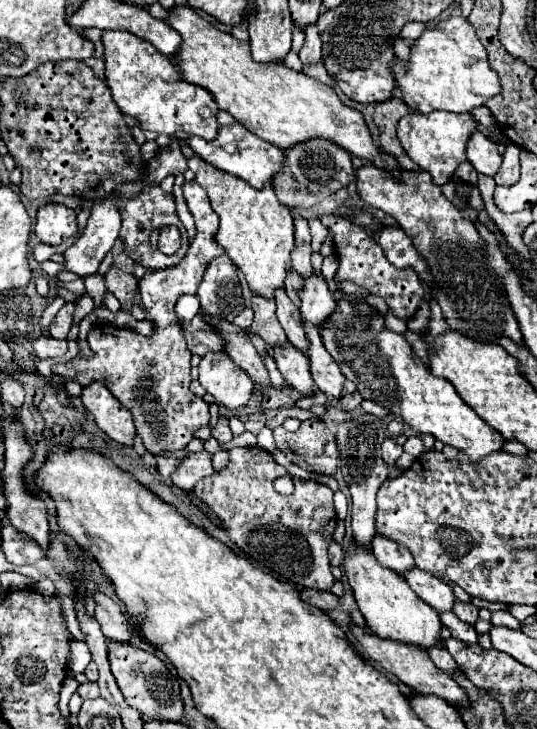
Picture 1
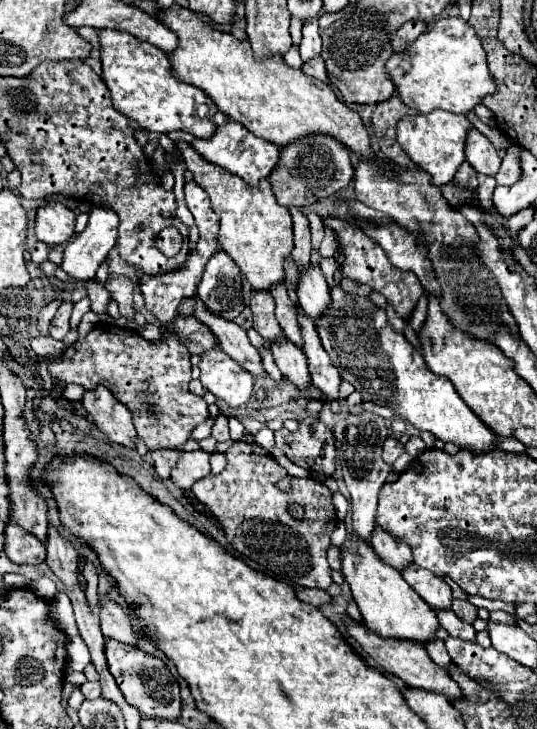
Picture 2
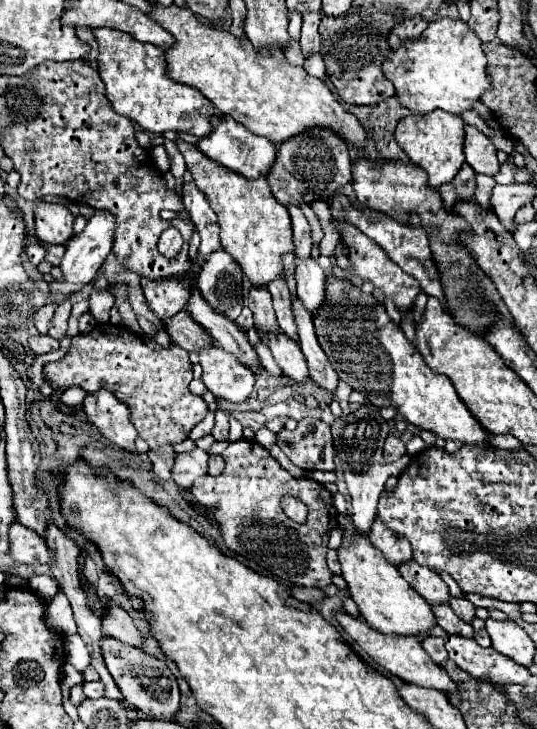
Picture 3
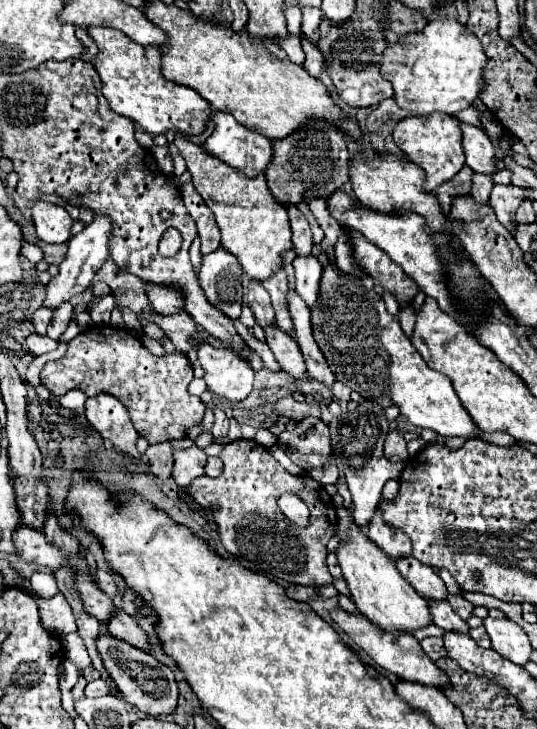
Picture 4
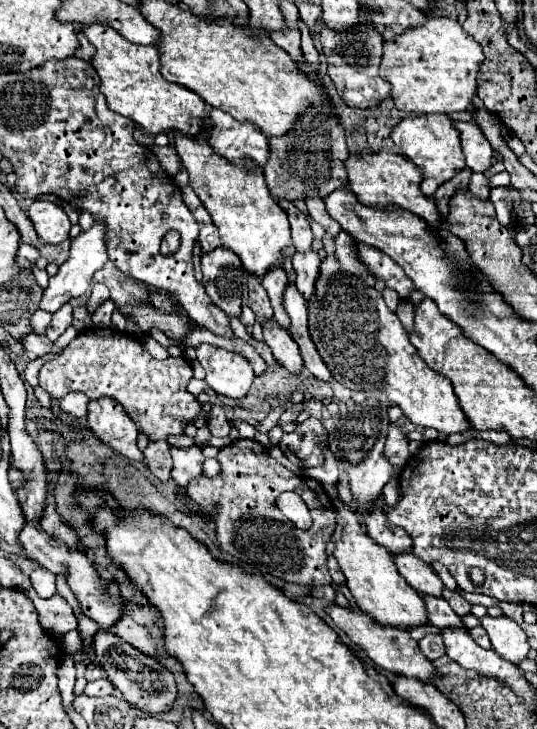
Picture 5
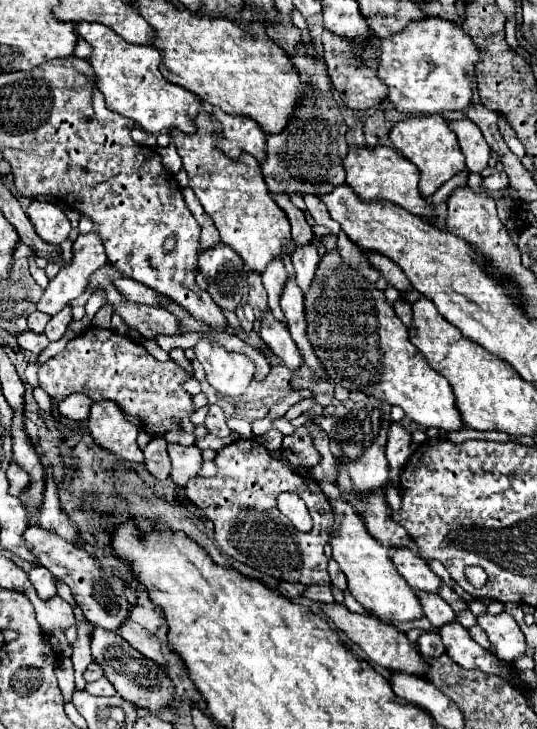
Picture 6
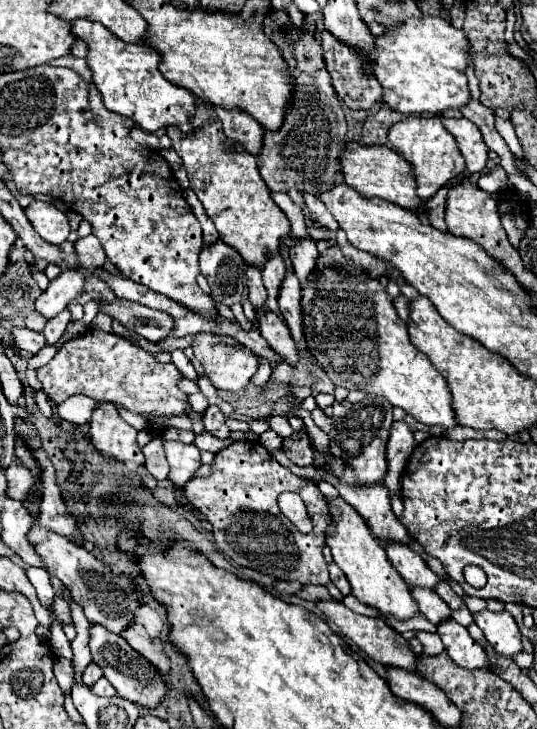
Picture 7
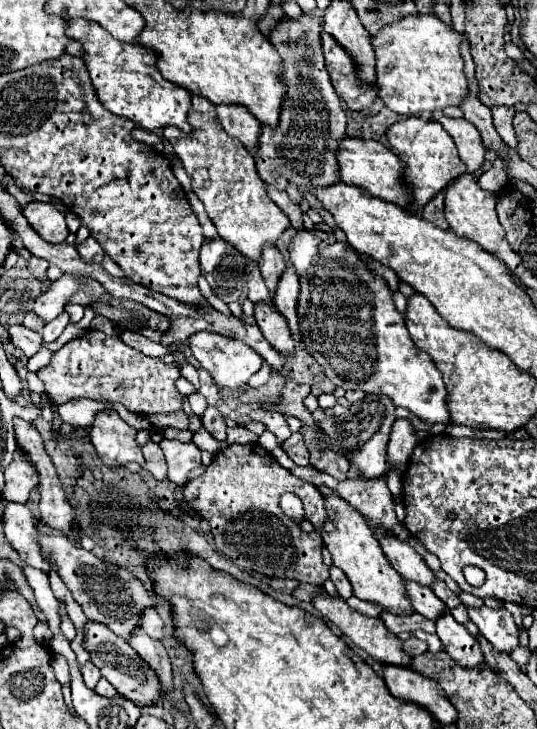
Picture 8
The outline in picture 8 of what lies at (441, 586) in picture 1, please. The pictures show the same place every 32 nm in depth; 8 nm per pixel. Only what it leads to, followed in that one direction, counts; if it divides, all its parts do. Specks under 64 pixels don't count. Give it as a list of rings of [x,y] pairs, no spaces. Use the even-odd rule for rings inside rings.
[[[376,534],[376,538],[380,540],[380,546],[382,546],[386,558],[390,560],[392,568],[404,580],[416,582],[422,586],[430,586],[436,580],[434,572],[426,566],[426,562],[420,558],[420,554],[408,542],[402,542],[390,534]]]

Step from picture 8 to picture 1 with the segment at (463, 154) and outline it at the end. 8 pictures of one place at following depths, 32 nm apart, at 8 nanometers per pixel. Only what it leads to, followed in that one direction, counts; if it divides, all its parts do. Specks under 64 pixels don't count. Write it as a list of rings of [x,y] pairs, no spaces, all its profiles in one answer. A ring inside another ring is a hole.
[[[482,132],[472,134],[466,154],[476,172],[486,176],[494,176],[502,164],[502,154],[496,150],[496,144]]]

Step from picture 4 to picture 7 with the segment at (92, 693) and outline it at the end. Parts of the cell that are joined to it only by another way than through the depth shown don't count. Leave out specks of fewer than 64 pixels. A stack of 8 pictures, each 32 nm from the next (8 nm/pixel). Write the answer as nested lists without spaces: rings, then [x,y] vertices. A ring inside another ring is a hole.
[[[100,678],[96,684],[90,686],[90,690],[92,690],[94,694],[98,694],[98,696],[116,696],[114,686],[112,686],[106,678]]]

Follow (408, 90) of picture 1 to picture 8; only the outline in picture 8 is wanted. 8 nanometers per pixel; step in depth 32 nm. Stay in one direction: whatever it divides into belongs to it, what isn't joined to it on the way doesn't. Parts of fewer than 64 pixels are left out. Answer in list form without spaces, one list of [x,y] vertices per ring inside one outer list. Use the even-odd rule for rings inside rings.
[[[406,16],[394,24],[382,28],[380,34],[372,36],[374,52],[376,52],[376,76],[380,86],[380,98],[384,104],[398,114],[414,116],[414,114],[432,114],[436,110],[444,110],[448,106],[460,106],[468,96],[468,82],[464,76],[464,58],[460,54],[462,34],[454,28],[446,26],[438,16]]]

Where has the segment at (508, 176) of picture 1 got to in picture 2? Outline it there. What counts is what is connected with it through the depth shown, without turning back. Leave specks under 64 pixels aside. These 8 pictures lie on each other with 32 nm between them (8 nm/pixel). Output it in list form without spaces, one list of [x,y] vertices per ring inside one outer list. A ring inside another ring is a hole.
[[[510,144],[510,148],[506,148],[506,156],[502,160],[502,166],[498,170],[498,174],[494,176],[498,184],[510,186],[514,182],[520,180],[520,162],[518,162],[518,154],[520,154],[520,146],[518,144]]]

